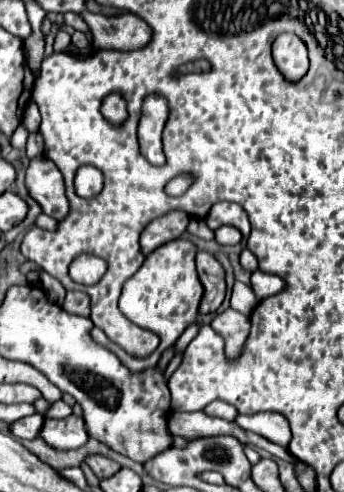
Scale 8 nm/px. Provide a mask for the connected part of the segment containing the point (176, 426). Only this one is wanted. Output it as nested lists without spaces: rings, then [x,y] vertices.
[[[172,413],[170,415],[170,431],[184,439],[212,437],[212,435],[231,434],[242,444],[252,444],[268,451],[274,457],[294,463],[296,459],[287,448],[270,442],[266,438],[240,428],[235,422],[208,417],[206,413]]]

